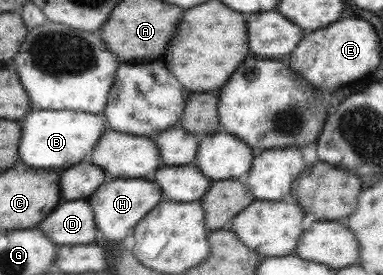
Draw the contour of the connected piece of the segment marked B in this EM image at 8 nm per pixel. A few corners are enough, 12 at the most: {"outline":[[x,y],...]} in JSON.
{"outline":[[32,109],[18,163],[66,170],[108,129],[101,114]]}

